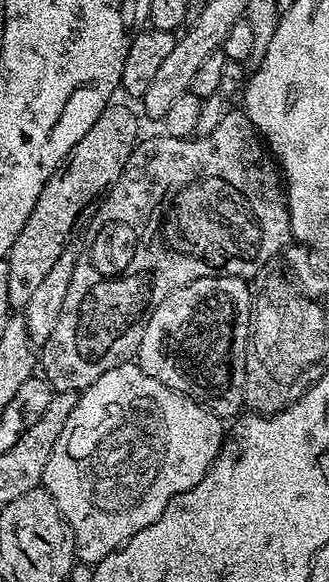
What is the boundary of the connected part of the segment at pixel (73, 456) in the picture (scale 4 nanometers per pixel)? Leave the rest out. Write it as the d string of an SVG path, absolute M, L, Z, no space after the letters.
M137 362L122 363L119 367L108 369L104 377L96 377L96 381L92 381L92 385L78 395L76 405L52 449L52 457L48 457L48 465L44 465L41 482L41 486L50 494L52 501L56 501L60 513L66 518L66 524L72 529L77 558L83 563L99 563L101 559L108 557L108 553L120 549L133 535L140 533L140 529L148 529L148 525L152 525L152 521L156 521L156 517L160 517L160 513L168 509L168 501L192 489L201 481L204 473L208 473L212 461L220 453L223 438L223 420L213 415L207 407L182 394L181 391L168 389L168 385L160 385L160 381L148 377L148 373L144 373Z

